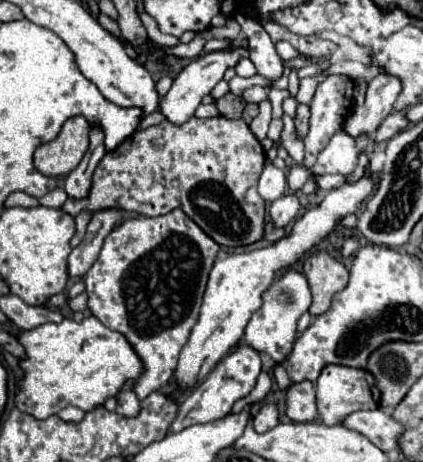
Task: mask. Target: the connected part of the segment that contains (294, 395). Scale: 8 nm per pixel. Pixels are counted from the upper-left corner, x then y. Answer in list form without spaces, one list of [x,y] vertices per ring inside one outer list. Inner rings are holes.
[[[310,380],[292,384],[286,390],[286,414],[294,422],[312,422],[318,418],[316,410],[316,388]]]

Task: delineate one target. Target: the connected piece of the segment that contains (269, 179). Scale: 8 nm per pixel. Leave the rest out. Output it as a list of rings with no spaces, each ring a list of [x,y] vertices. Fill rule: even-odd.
[[[266,160],[264,172],[258,182],[258,194],[270,204],[270,202],[278,200],[284,192],[286,192],[286,172],[272,166],[272,162]]]

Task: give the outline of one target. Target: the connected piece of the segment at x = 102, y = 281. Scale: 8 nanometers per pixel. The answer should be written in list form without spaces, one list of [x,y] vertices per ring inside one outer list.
[[[180,208],[162,214],[162,216],[132,216],[120,222],[112,232],[104,238],[104,246],[100,250],[98,260],[84,276],[88,308],[92,314],[110,330],[116,330],[126,336],[132,344],[134,352],[140,356],[144,372],[136,382],[136,394],[140,400],[154,390],[160,390],[174,374],[180,350],[188,342],[190,330],[198,320],[198,310],[202,306],[202,294],[206,288],[208,272],[220,252],[220,244],[216,244],[196,222],[192,222]]]

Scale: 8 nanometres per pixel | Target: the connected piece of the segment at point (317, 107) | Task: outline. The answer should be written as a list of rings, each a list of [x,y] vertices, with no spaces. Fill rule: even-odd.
[[[332,74],[324,82],[318,84],[314,98],[310,102],[310,130],[304,138],[304,146],[306,146],[304,166],[306,168],[312,168],[318,154],[324,150],[324,146],[332,138],[332,132],[336,132],[336,128],[340,128],[340,124],[344,124],[348,112],[352,110],[352,94],[354,94],[354,82],[344,74]]]

